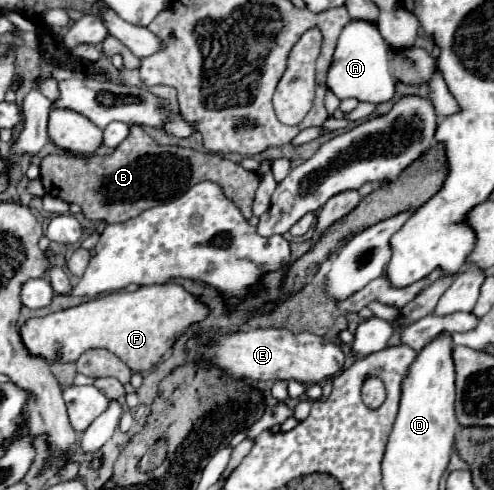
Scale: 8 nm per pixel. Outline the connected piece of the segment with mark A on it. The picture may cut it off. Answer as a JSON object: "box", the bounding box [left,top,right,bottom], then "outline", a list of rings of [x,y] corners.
{"box":[327,21,395,103],"outline":[[[351,21],[339,35],[333,63],[327,73],[327,87],[339,97],[349,99],[355,97],[357,101],[369,103],[385,103],[395,97],[395,81],[389,71],[389,55],[387,45],[379,29],[367,21]]]}

